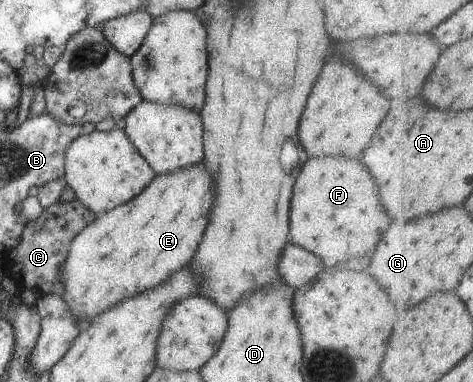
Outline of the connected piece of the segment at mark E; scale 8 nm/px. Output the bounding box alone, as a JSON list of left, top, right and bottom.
[61,164,215,320]

